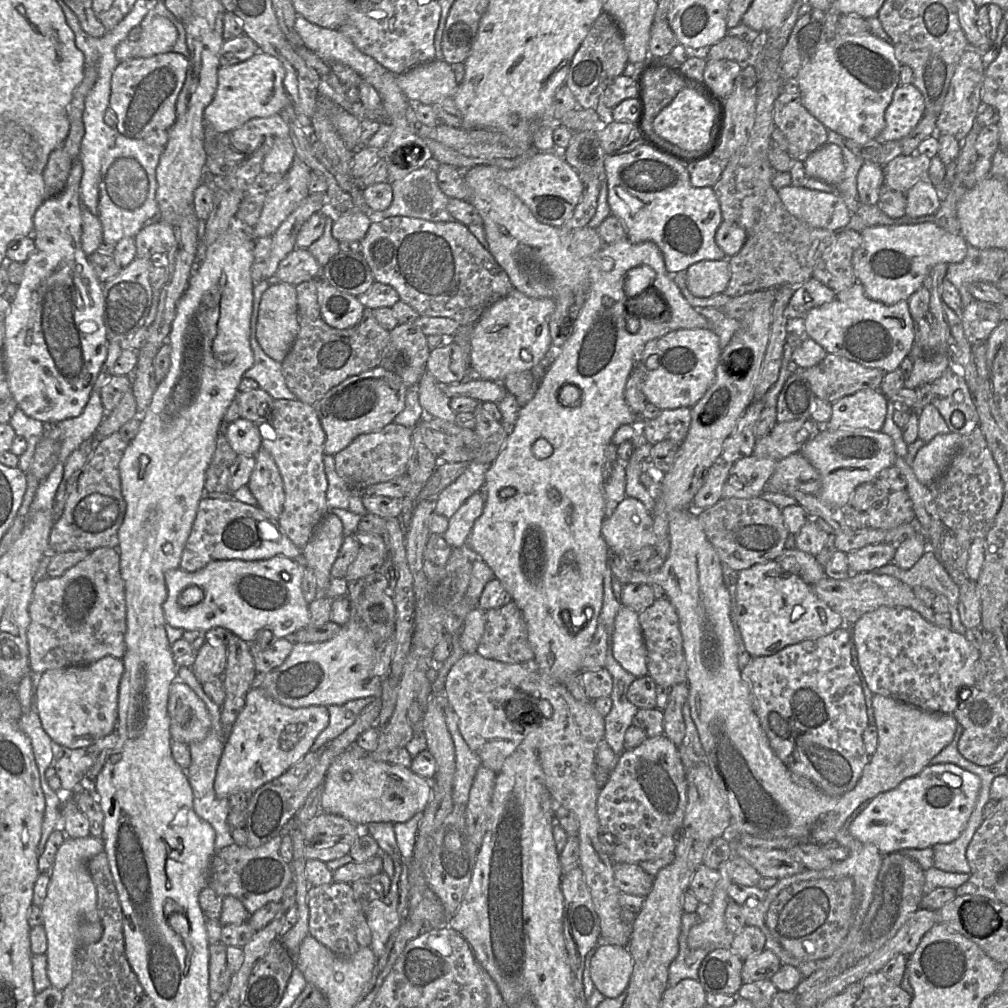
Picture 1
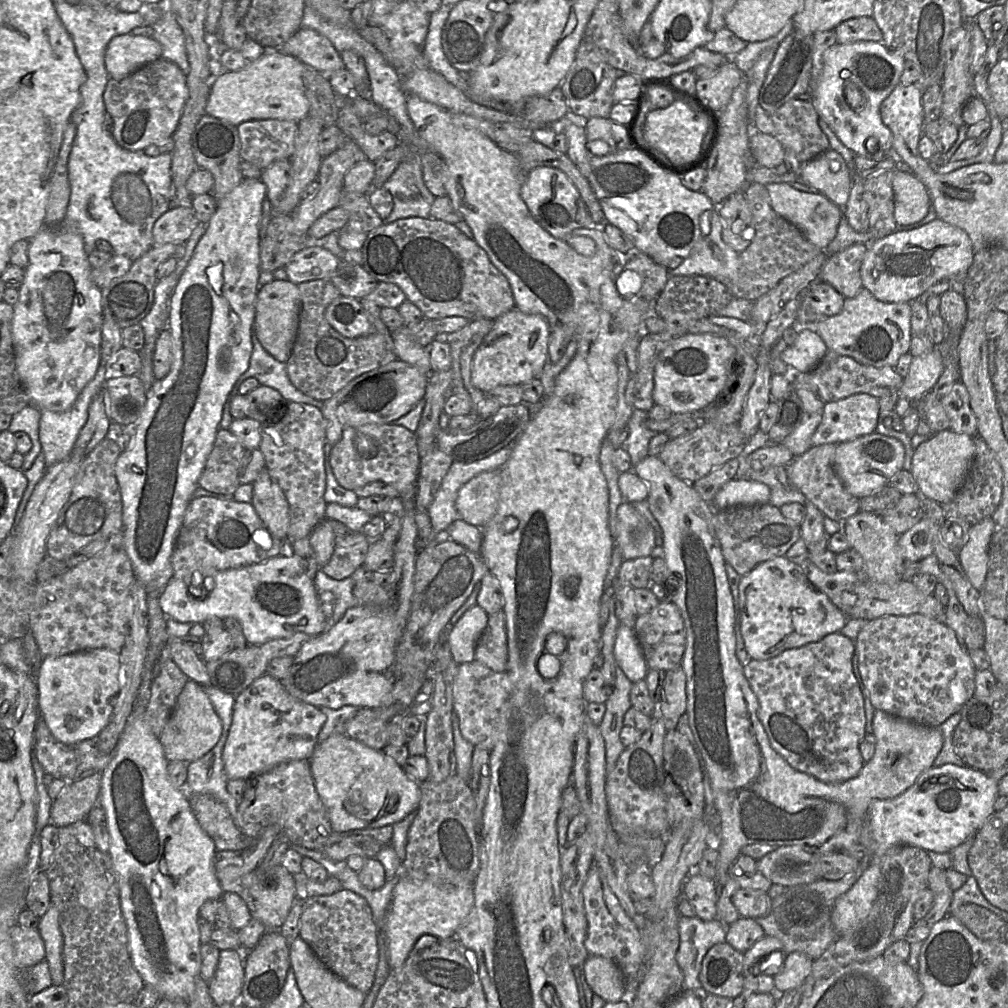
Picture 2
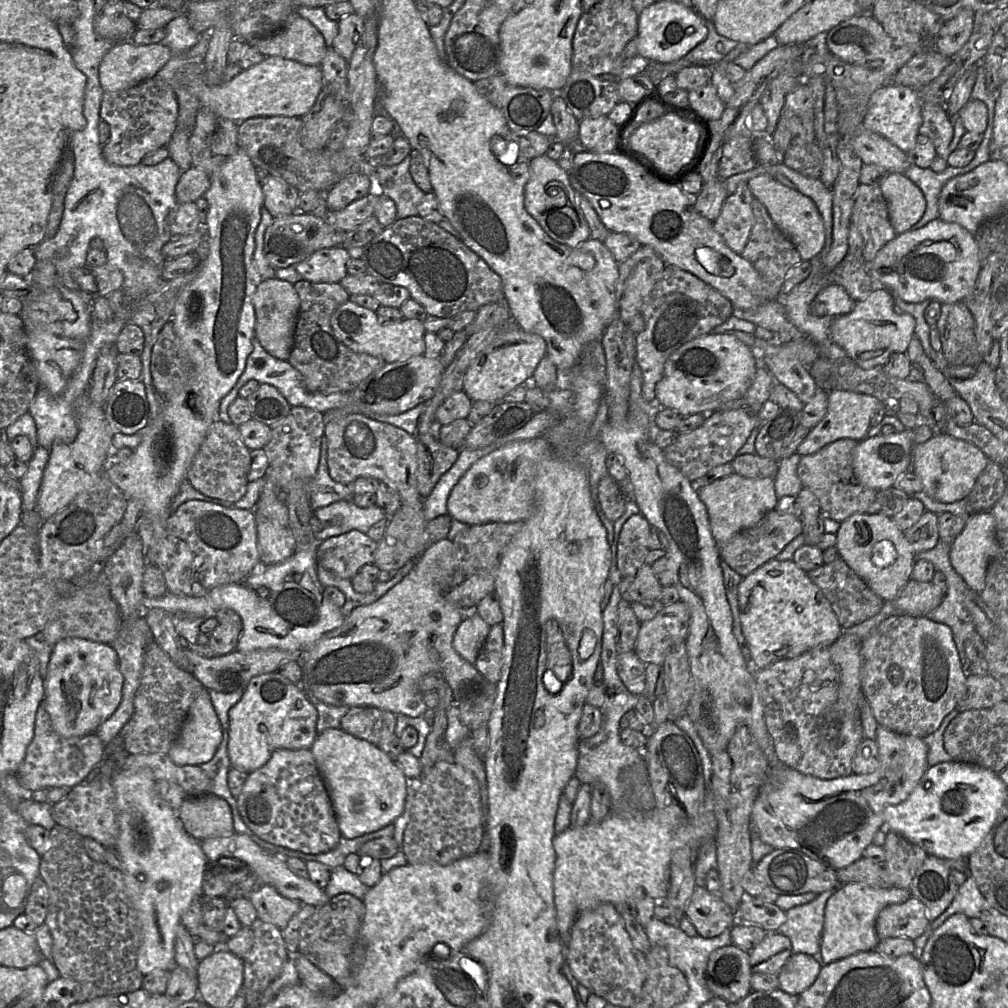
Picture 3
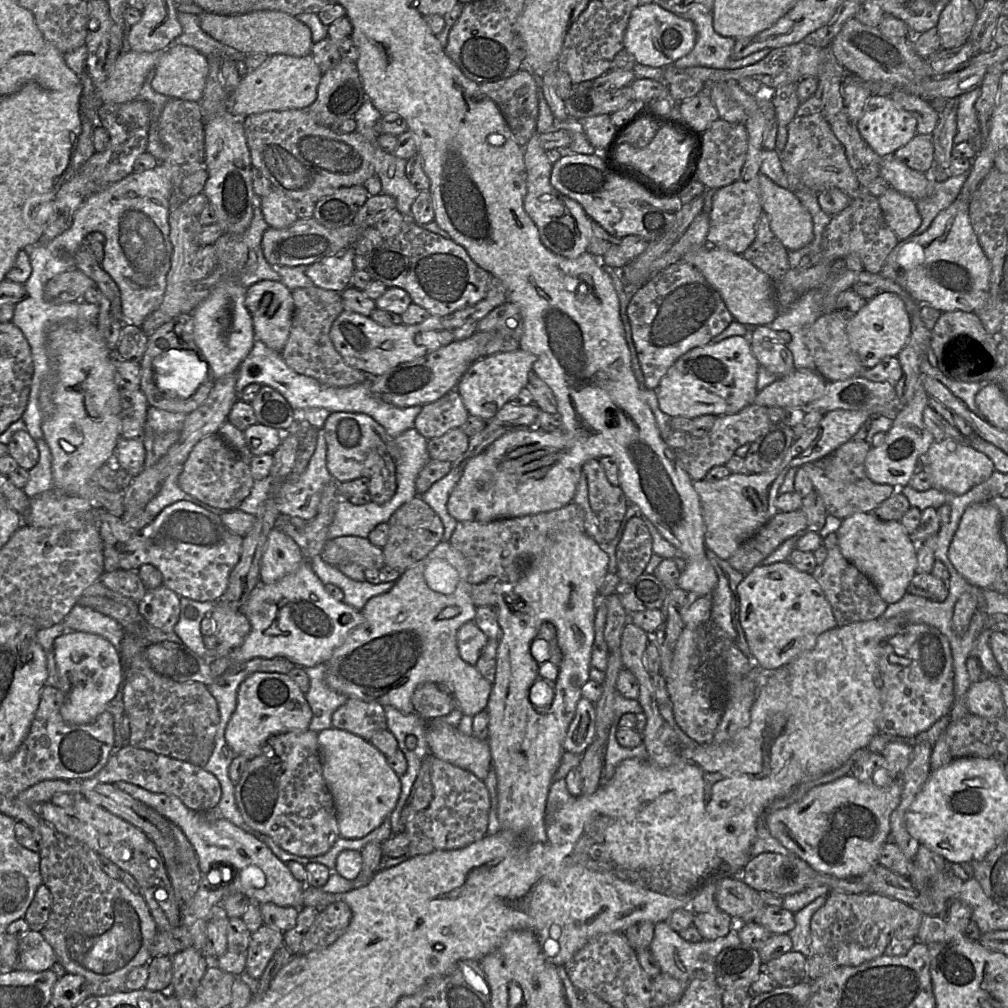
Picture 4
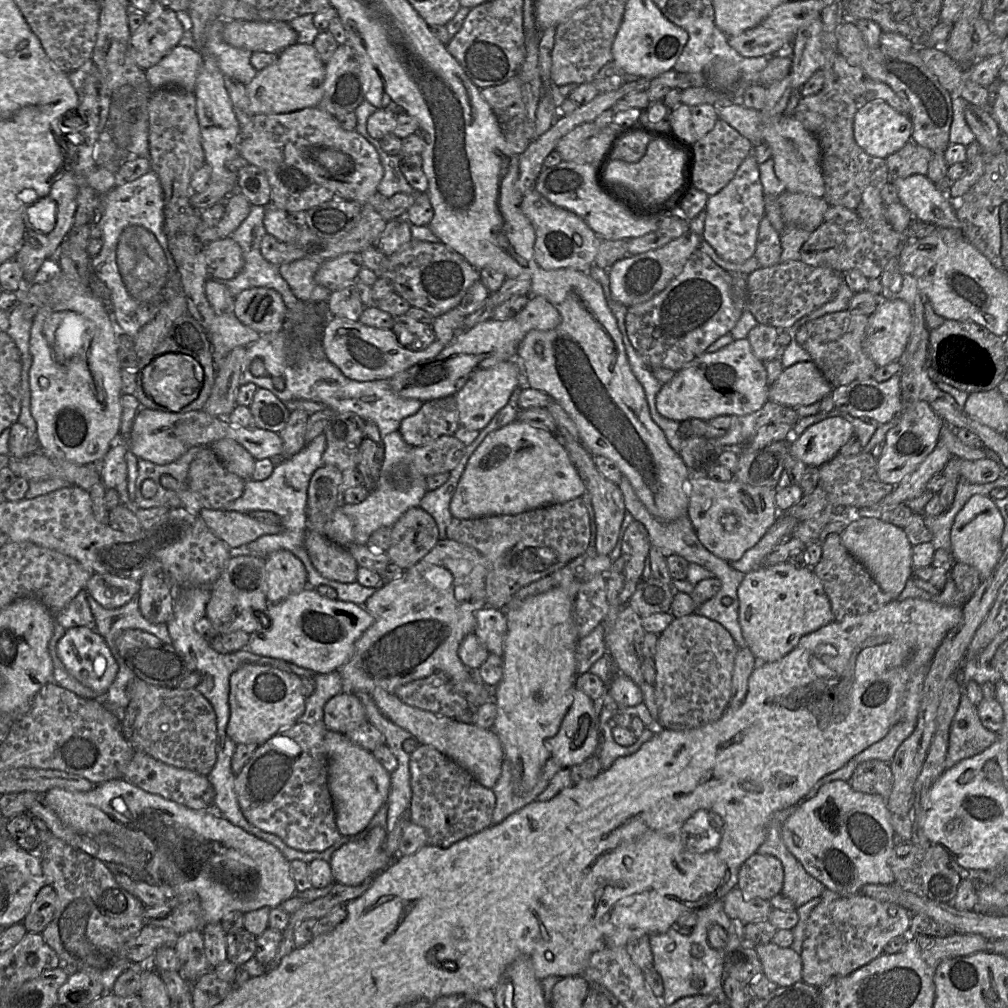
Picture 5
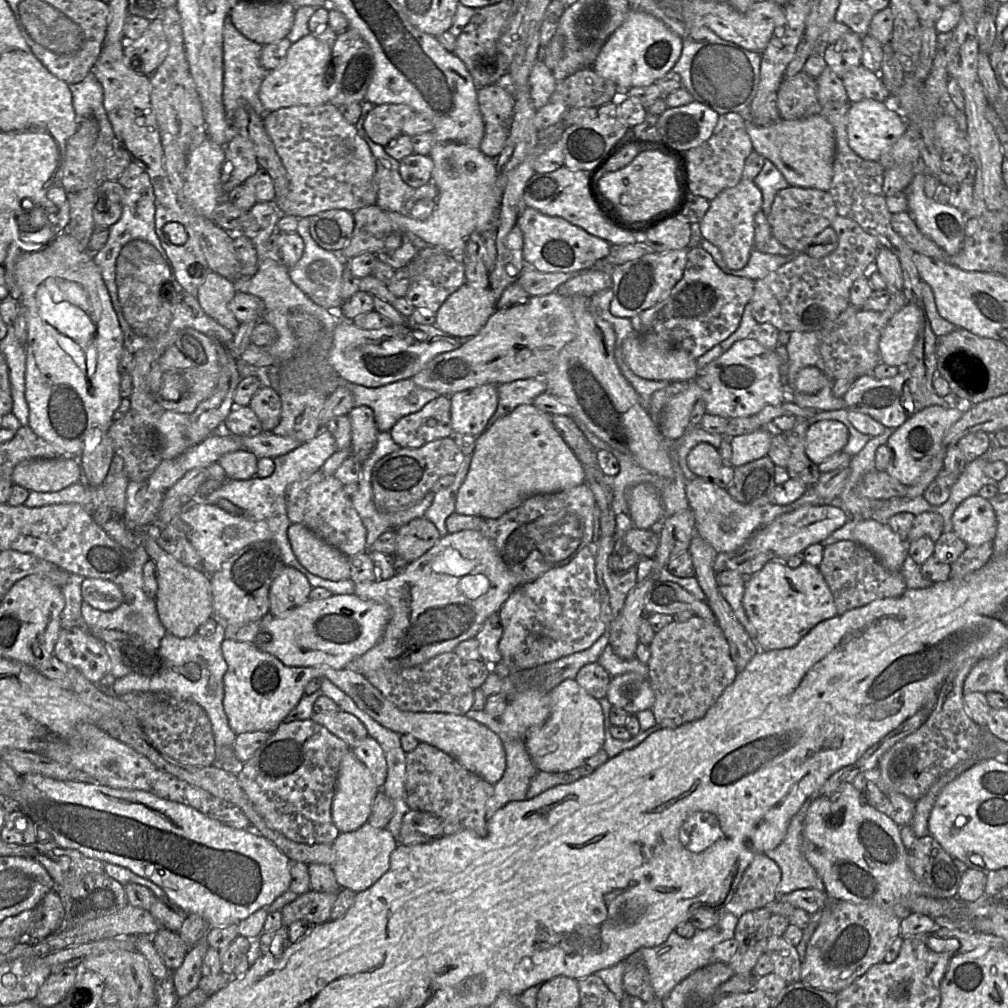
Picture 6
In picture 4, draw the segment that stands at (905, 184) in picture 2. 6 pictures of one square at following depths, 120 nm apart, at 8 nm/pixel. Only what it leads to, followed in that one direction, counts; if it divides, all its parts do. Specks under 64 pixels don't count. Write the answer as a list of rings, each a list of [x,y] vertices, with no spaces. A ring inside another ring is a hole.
[[[890,187],[879,198],[886,223],[901,241],[919,228],[922,222],[916,201]]]

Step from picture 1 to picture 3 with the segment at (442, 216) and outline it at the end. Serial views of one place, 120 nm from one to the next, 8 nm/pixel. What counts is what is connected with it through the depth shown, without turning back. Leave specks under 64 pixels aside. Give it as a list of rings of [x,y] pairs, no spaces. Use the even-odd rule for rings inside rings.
[[[410,155],[407,156],[401,163],[394,166],[384,166],[377,163],[377,161],[374,161],[374,163],[376,165],[378,175],[379,191],[381,191],[381,195],[387,196],[394,201],[397,219],[418,216],[417,208],[425,193],[417,187],[409,172],[411,163]]]

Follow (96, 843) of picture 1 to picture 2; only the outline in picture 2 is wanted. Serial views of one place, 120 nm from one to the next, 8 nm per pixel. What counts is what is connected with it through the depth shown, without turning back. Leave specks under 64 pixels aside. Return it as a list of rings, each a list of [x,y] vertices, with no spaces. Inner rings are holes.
[[[51,902],[47,912],[40,918],[38,931],[45,944],[45,959],[49,965],[53,985],[62,985],[64,982],[64,941],[59,925],[59,912]]]

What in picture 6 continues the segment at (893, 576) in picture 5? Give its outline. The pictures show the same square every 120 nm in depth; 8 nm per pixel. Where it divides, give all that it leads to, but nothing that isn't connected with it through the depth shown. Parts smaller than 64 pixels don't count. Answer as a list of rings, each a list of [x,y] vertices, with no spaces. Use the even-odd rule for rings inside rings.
[[[861,520],[853,532],[853,541],[870,549],[890,571],[900,571],[908,555],[908,541],[897,535],[888,524]]]

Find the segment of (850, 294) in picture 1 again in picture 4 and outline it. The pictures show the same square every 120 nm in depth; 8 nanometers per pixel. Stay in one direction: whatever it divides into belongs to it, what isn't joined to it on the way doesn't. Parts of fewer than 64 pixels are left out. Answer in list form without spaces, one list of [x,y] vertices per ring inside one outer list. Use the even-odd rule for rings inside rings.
[[[880,291],[855,314],[846,325],[846,333],[852,351],[858,356],[864,369],[876,366],[886,357],[897,356],[911,334],[910,316],[903,299],[893,292]]]

